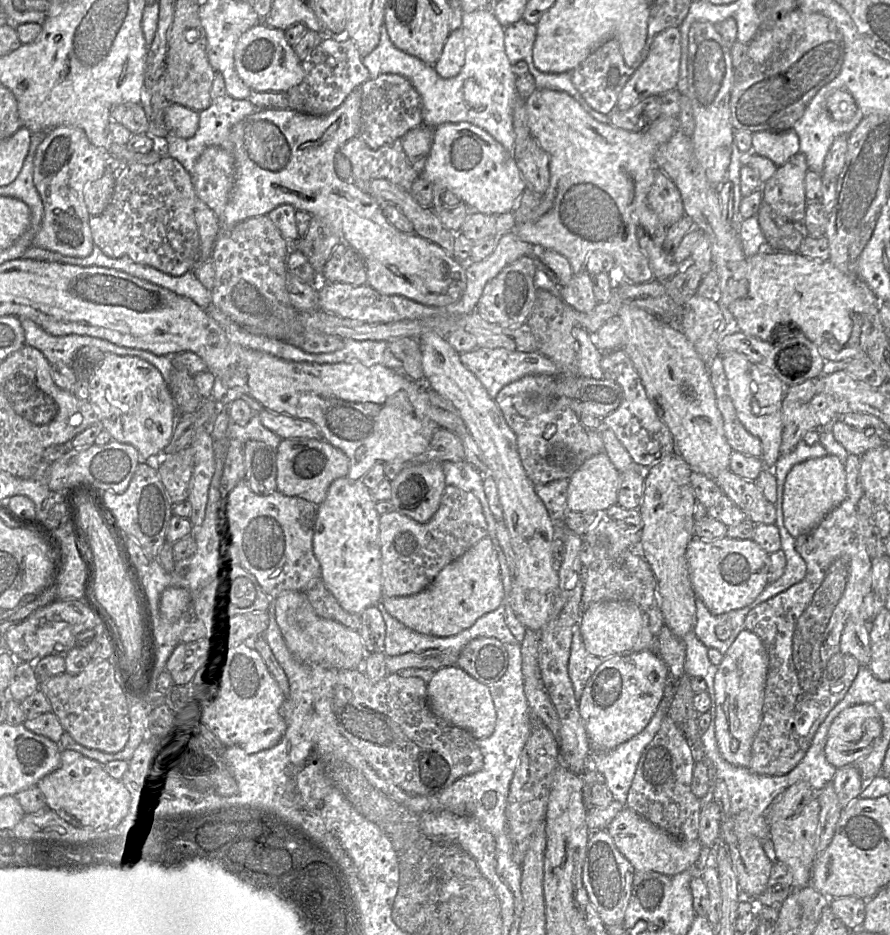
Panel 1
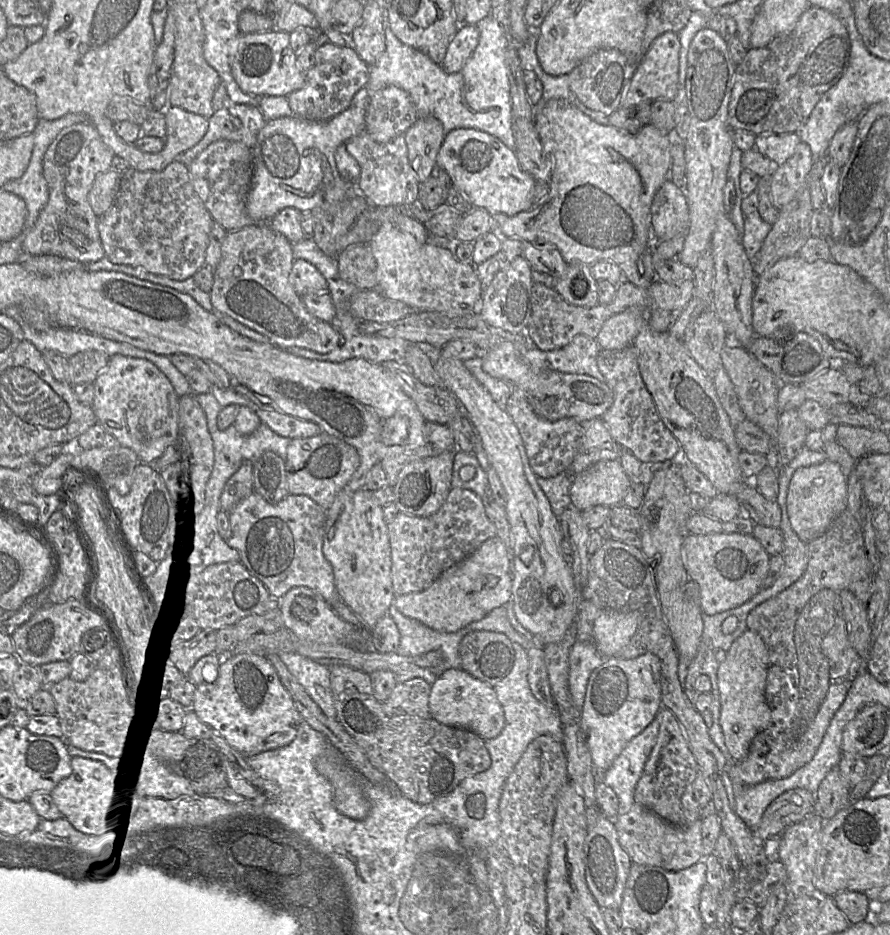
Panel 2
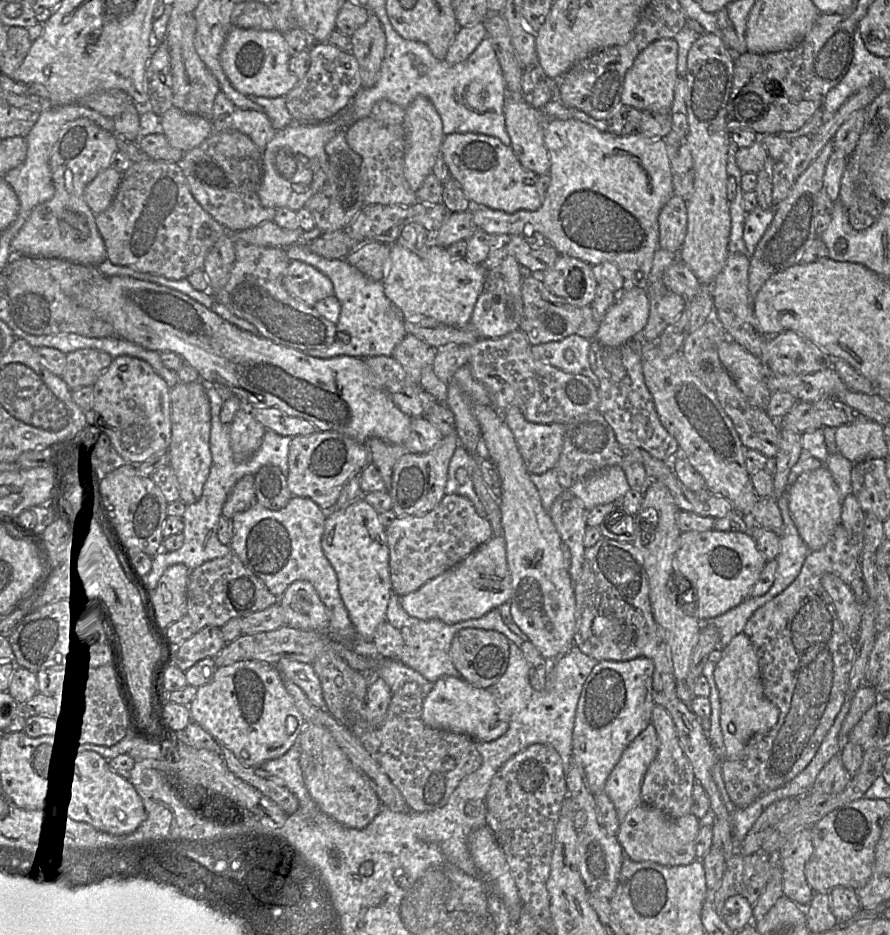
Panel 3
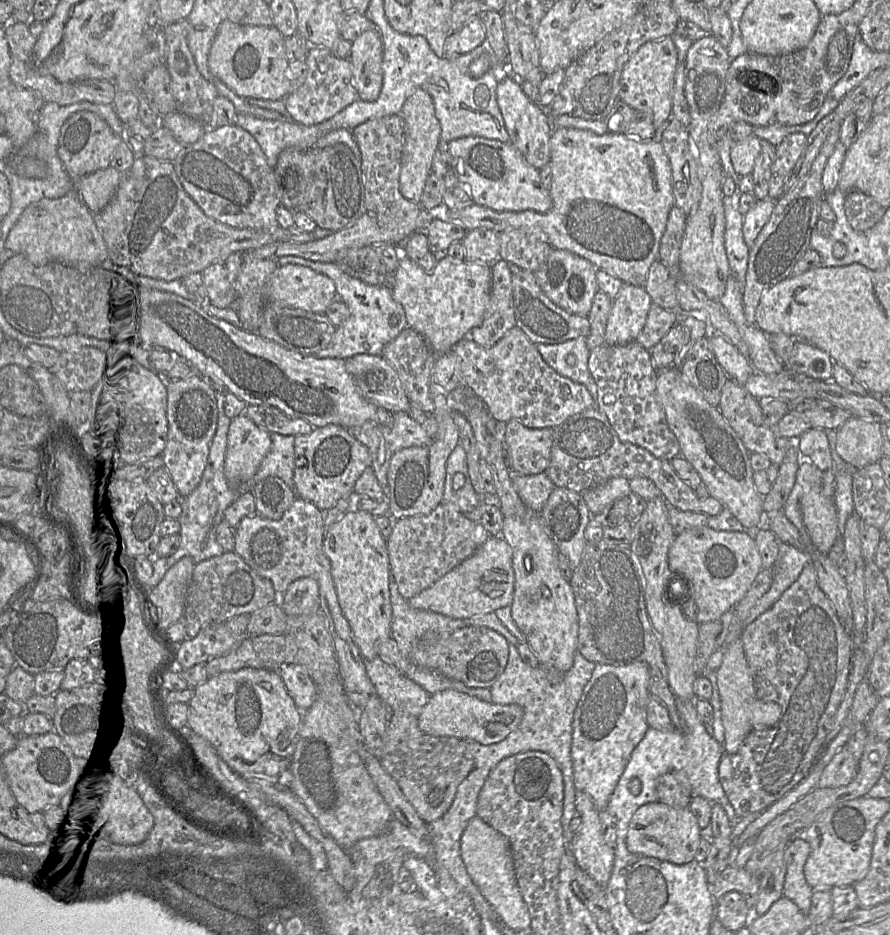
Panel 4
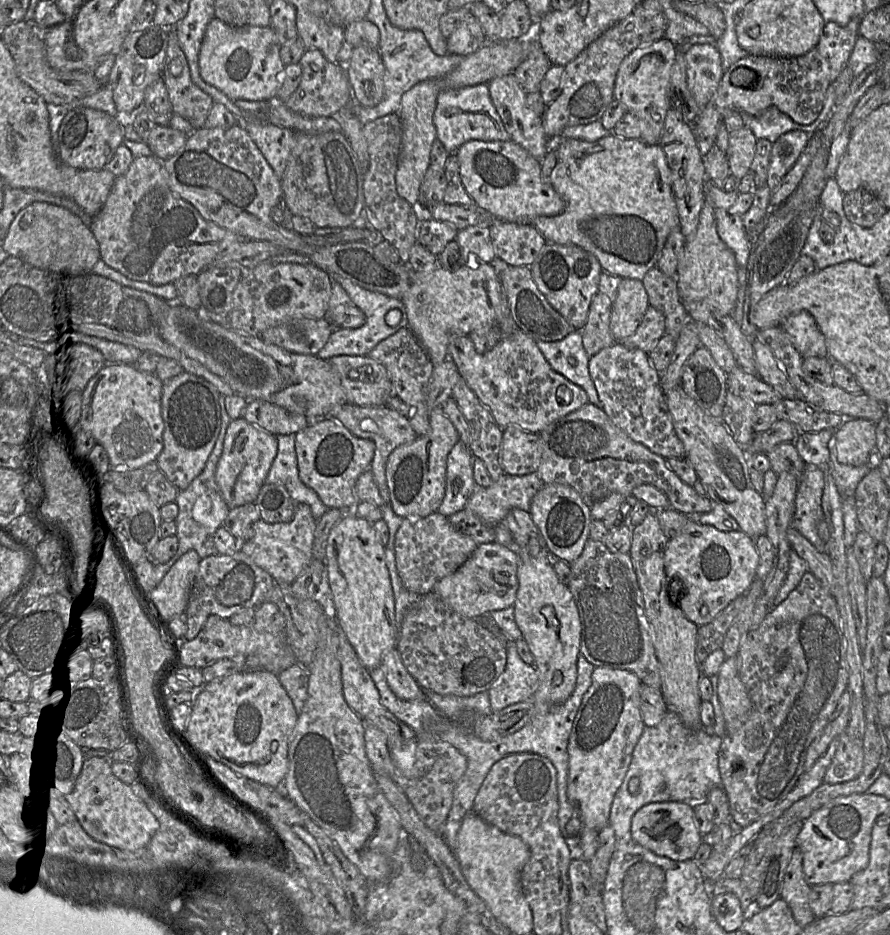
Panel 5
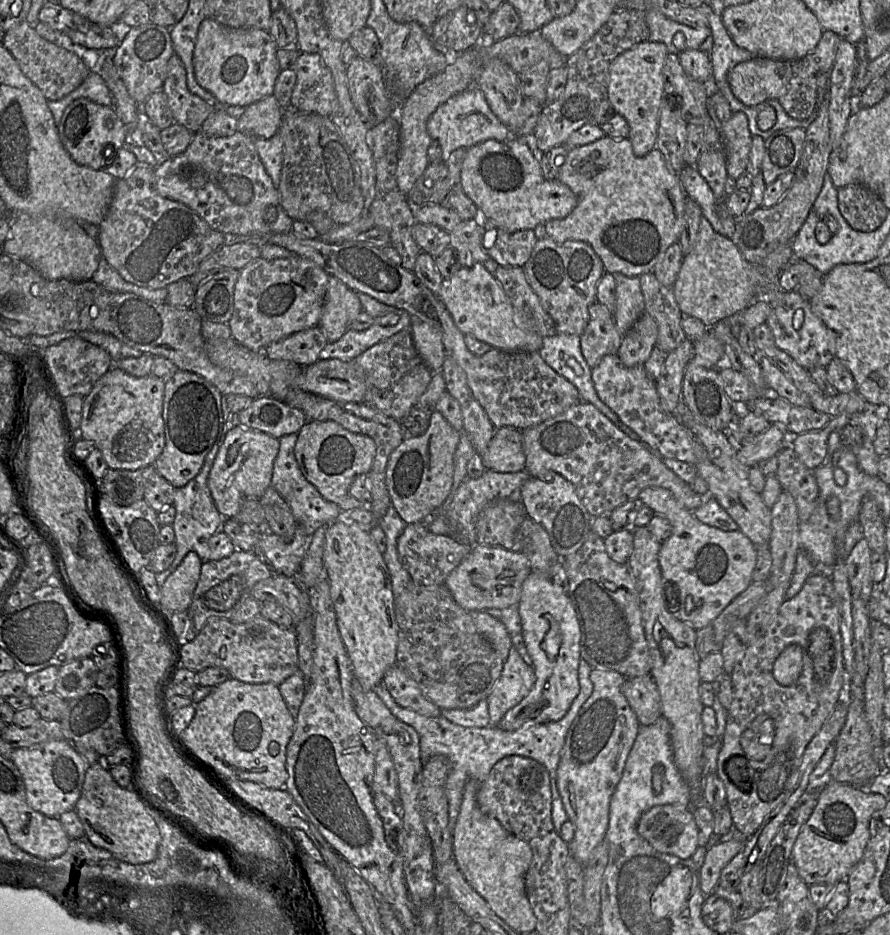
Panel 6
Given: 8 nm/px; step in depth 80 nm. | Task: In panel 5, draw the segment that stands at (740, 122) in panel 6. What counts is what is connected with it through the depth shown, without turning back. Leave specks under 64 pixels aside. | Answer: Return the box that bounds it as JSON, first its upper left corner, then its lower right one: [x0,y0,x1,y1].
[726,126,757,179]

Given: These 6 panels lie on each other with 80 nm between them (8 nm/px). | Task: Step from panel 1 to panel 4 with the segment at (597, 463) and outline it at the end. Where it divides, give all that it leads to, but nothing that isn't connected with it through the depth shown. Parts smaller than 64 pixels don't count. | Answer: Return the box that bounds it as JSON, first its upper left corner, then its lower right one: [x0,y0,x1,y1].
[581,477,630,515]

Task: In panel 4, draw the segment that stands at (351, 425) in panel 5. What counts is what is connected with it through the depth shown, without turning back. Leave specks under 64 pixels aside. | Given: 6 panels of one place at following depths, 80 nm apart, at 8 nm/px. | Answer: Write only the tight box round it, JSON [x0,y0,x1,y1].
[349,412,433,497]

